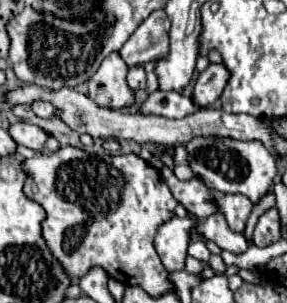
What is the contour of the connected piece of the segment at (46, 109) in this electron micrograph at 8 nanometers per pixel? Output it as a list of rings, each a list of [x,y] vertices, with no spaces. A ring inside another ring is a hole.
[[[37,101],[35,105],[31,105],[35,115],[41,117],[41,119],[51,119],[55,115],[55,107],[51,103],[45,103],[45,101]]]

